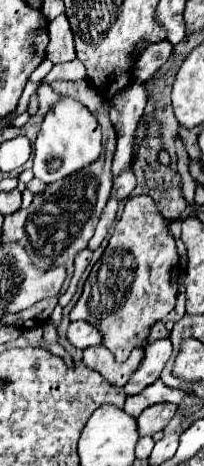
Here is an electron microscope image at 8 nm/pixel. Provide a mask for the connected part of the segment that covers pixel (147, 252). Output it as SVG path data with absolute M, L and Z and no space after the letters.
M133 196L125 202L121 220L85 280L83 294L71 310L71 320L87 320L103 332L107 346L119 362L129 358L131 350L147 344L149 328L175 308L179 254L167 220L149 196Z

